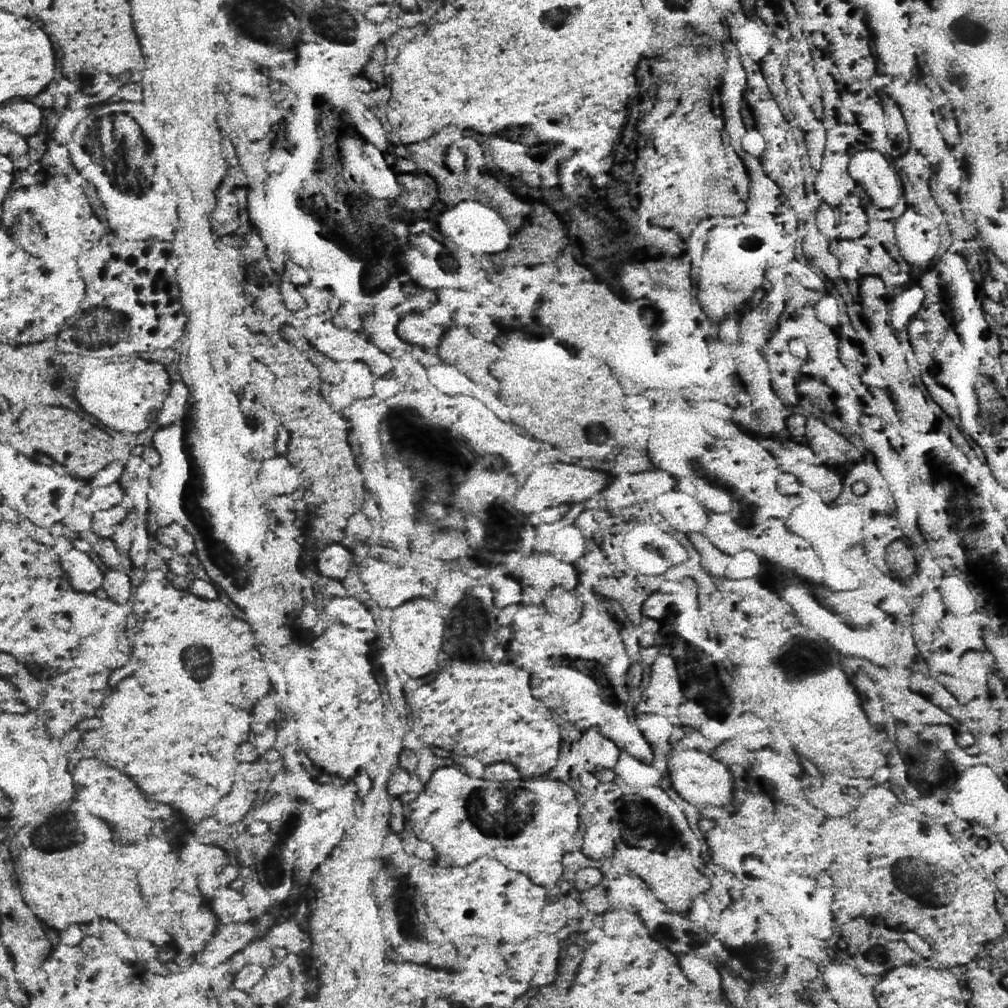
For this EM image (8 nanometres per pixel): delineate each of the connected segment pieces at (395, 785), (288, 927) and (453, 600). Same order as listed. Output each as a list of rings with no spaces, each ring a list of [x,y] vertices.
[[[398,769],[398,771],[392,775],[390,783],[388,783],[388,793],[390,793],[392,797],[400,797],[402,793],[408,791],[408,783],[410,783],[410,775],[408,775],[406,771]]]
[[[282,921],[270,927],[268,943],[272,947],[284,947],[288,953],[294,953],[294,955],[308,953],[312,947],[310,935],[300,925],[288,923],[288,921]]]
[[[458,569],[444,571],[436,585],[436,601],[440,605],[454,607],[470,585],[472,585],[472,579],[464,571],[458,571]]]

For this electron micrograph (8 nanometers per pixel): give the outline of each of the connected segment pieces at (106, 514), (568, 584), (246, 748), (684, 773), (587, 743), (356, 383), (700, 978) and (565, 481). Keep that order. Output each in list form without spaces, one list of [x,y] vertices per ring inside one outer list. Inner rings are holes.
[[[122,505],[104,509],[104,511],[96,511],[92,517],[92,527],[90,531],[96,535],[96,539],[110,539],[116,531],[116,527],[120,525],[120,521],[126,517],[128,509],[124,509]]]
[[[532,553],[526,557],[526,581],[534,587],[550,591],[560,585],[564,589],[572,589],[576,585],[576,567],[558,559],[552,553]]]
[[[244,741],[240,747],[238,747],[238,753],[236,753],[236,759],[238,761],[256,761],[260,757],[260,753],[256,749],[252,749],[250,741]]]
[[[688,749],[678,753],[672,753],[670,761],[668,761],[668,775],[670,775],[670,785],[674,791],[678,791],[678,795],[696,805],[696,807],[712,807],[712,805],[724,805],[730,799],[730,773],[728,767],[722,765],[718,759],[710,757],[706,751],[700,749]]]
[[[596,727],[582,731],[576,747],[592,765],[596,765],[600,769],[614,767],[614,763],[616,763],[618,747],[612,741],[608,741],[604,735],[600,735],[600,731],[596,731]]]
[[[362,361],[350,363],[348,389],[358,397],[372,397],[372,393],[374,393],[372,385],[374,385],[374,377],[372,377],[370,367],[366,363],[362,363]]]
[[[682,955],[680,957],[680,967],[692,983],[696,983],[696,985],[700,983],[706,989],[720,991],[720,973],[712,963],[704,961],[696,955]]]
[[[568,463],[538,465],[516,493],[516,511],[520,511],[520,515],[528,515],[528,513],[540,511],[542,507],[584,503],[586,499],[596,495],[602,485],[604,485],[604,475],[592,467],[584,467],[576,463],[574,465],[568,465]]]

